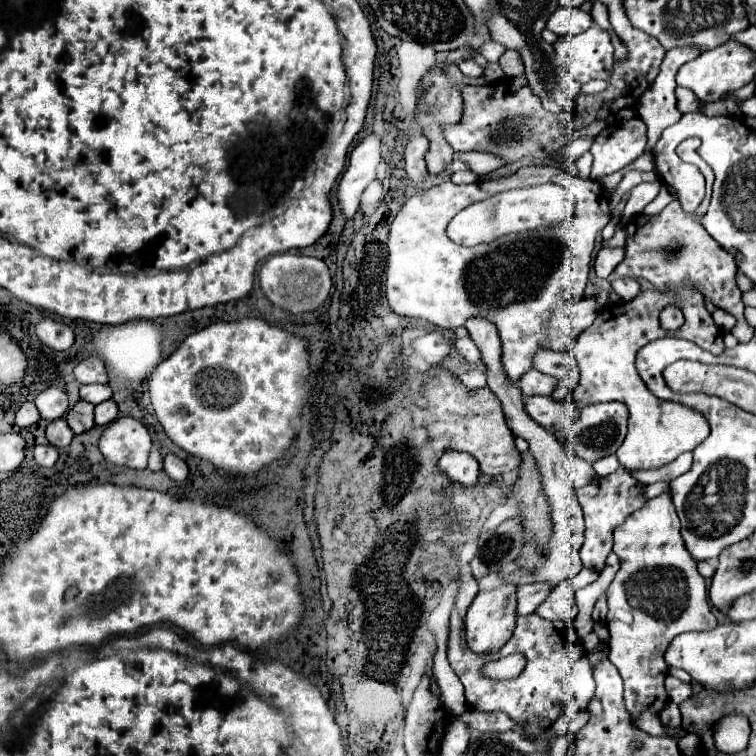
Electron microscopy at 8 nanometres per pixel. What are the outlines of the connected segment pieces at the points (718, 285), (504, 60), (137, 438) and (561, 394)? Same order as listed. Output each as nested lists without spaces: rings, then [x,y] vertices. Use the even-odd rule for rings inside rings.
[[[678,201],[670,203],[662,213],[652,215],[642,225],[642,215],[628,219],[626,231],[626,255],[624,261],[614,269],[620,277],[636,277],[650,281],[656,289],[668,291],[672,287],[690,287],[701,292],[717,308],[728,311],[736,317],[732,333],[738,341],[748,341],[752,337],[752,327],[744,319],[744,303],[736,287],[736,261],[728,255],[710,235],[704,231],[700,217],[700,205],[694,213],[686,213]]]
[[[510,51],[510,53],[504,53],[500,57],[500,67],[504,69],[504,73],[508,77],[518,77],[524,73],[524,65],[522,65],[522,57],[518,51]]]
[[[120,417],[104,429],[98,447],[100,453],[114,465],[146,469],[152,439],[140,421],[132,417]]]
[[[538,351],[534,359],[534,367],[540,369],[540,373],[548,373],[558,379],[556,391],[552,393],[552,399],[556,401],[566,401],[572,393],[572,389],[578,385],[578,365],[572,353],[568,351]]]

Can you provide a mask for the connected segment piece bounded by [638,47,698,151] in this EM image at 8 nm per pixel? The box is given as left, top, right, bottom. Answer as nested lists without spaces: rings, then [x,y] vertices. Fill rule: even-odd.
[[[676,47],[676,49],[666,51],[654,85],[638,101],[638,115],[642,117],[642,121],[648,127],[646,151],[650,151],[654,147],[654,143],[660,139],[660,133],[666,127],[674,125],[682,117],[682,113],[676,107],[676,95],[674,95],[676,85],[672,85],[672,83],[674,83],[678,67],[684,65],[686,61],[694,59],[696,55],[698,55],[696,47]]]

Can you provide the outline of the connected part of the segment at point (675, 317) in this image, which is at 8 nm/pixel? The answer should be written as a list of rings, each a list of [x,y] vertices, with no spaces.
[[[668,305],[660,313],[660,323],[662,323],[664,329],[676,329],[676,327],[680,327],[684,323],[682,309],[678,305]]]

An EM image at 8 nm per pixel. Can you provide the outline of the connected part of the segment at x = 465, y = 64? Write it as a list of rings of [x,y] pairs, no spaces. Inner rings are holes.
[[[466,59],[466,61],[462,61],[460,65],[460,71],[464,73],[464,75],[468,75],[468,77],[480,77],[482,73],[484,73],[484,67],[480,67],[476,61],[472,61],[472,59]]]

